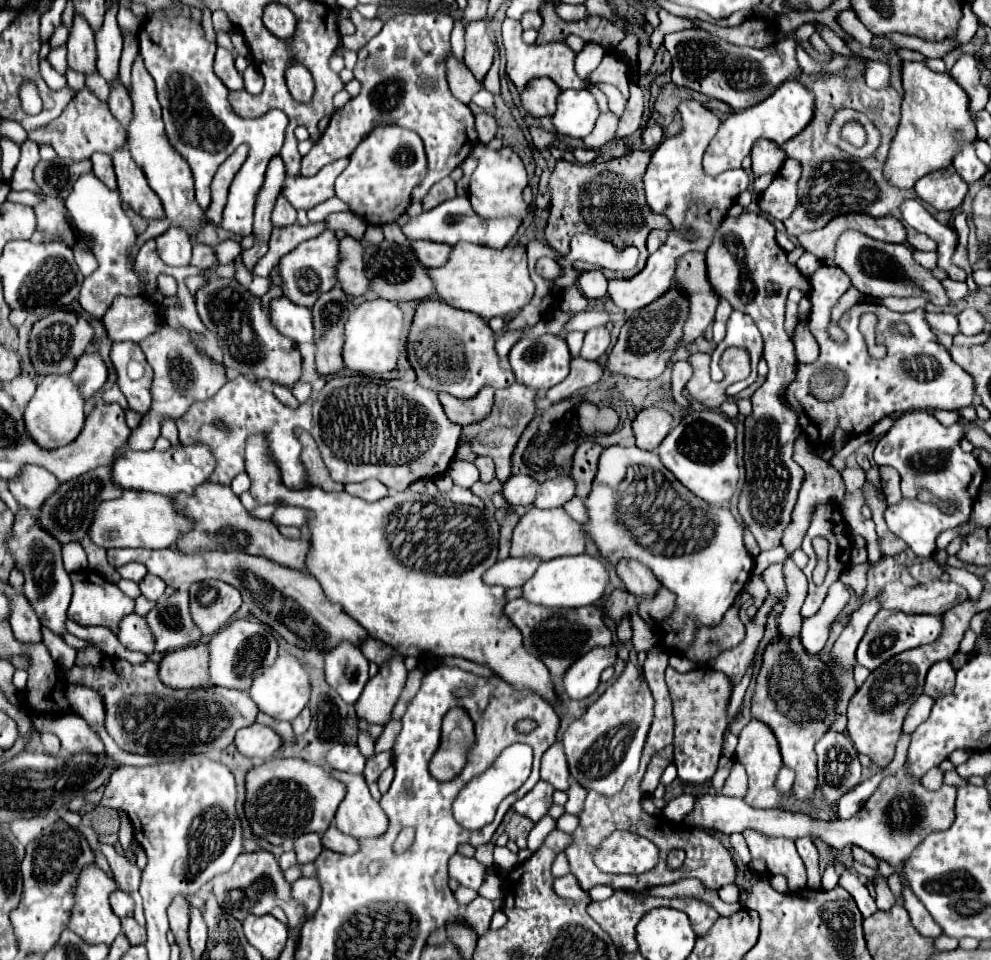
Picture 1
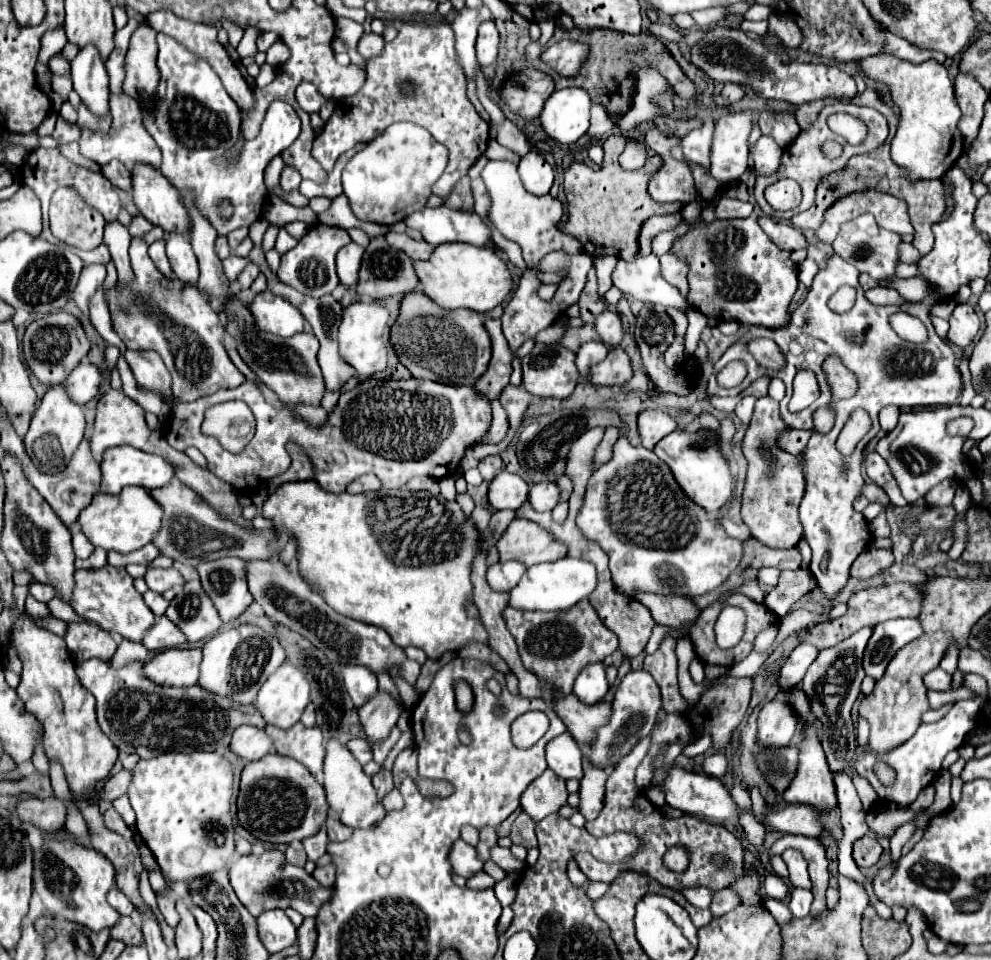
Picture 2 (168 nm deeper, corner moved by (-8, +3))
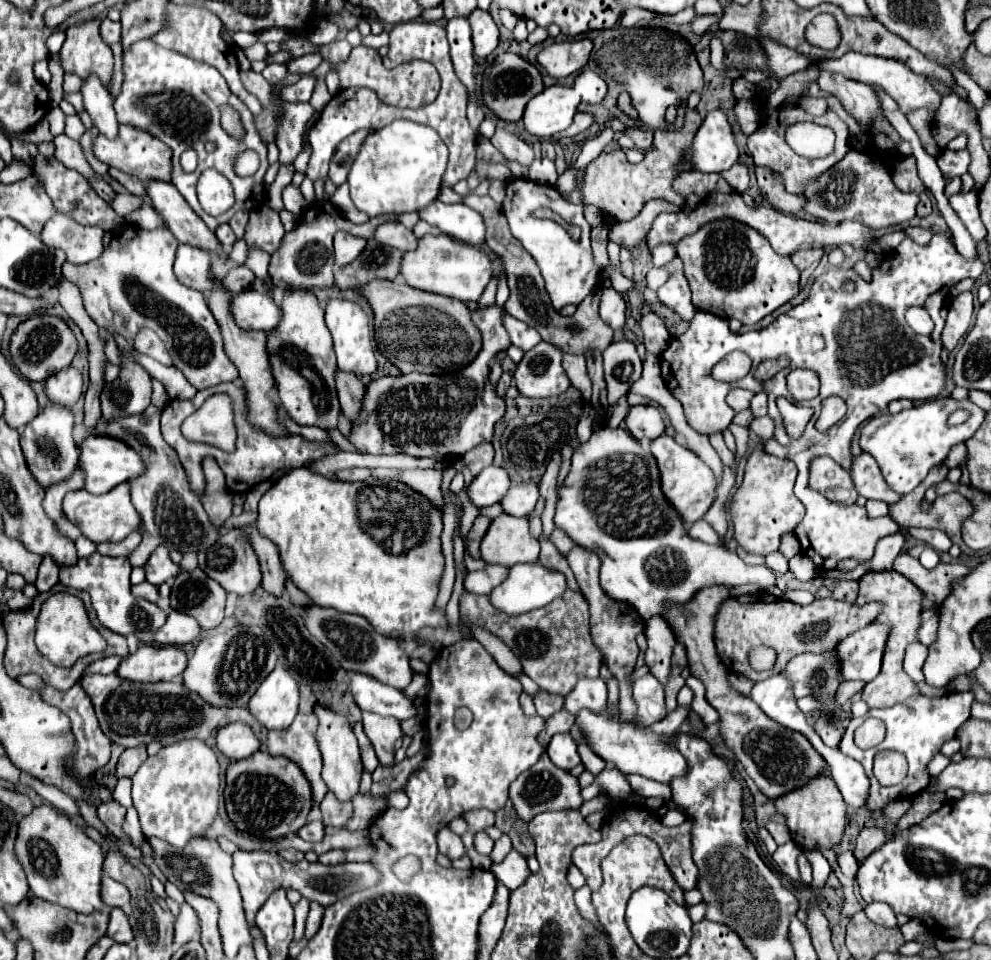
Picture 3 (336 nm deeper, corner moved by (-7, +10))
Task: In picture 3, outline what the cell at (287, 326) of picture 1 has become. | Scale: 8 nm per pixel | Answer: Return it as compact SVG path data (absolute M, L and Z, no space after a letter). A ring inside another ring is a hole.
M245 290L231 300L231 312L241 328L271 332L279 326L283 310L265 290Z

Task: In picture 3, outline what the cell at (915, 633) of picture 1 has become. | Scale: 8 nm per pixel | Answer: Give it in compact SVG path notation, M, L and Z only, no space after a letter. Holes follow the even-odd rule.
M871 622L865 628L857 630L855 634L847 636L847 640L839 642L839 660L843 660L841 664L841 672L845 680L865 680L871 682L879 670L881 670L881 658L885 652L885 644L891 632L891 624L881 624L881 622Z

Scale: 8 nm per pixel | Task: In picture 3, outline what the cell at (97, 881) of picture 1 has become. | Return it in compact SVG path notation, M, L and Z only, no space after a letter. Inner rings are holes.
M39 806L31 816L21 820L15 850L19 862L25 868L29 888L37 898L75 910L79 914L105 910L101 900L101 866L105 858L103 850L67 816L57 814L53 806Z

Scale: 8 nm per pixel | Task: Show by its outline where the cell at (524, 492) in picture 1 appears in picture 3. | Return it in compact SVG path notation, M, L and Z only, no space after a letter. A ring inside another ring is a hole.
M487 466L479 476L475 476L471 486L467 488L467 494L477 508L485 508L501 502L509 492L509 486L511 478L505 468Z

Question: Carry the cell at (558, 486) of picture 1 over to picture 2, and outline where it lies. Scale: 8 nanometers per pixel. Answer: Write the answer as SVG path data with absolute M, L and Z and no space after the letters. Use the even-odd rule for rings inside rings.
M538 483L528 491L528 503L534 511L550 511L558 503L558 487L554 483Z

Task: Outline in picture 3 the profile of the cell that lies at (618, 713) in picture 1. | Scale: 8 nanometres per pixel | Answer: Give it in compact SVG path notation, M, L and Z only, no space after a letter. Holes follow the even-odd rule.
M645 674L633 682L633 700L637 704L637 720L643 726L651 726L667 714L663 686L651 674Z

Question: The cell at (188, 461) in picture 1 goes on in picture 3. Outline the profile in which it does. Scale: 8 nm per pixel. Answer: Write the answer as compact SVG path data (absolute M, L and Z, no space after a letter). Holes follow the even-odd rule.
M91 436L79 444L79 452L81 452L79 460L83 464L83 470L87 472L85 490L89 490L91 494L105 494L111 488L115 488L117 484L129 482L147 470L145 462L137 450L133 450L129 444L125 444L117 438L111 438L111 436Z

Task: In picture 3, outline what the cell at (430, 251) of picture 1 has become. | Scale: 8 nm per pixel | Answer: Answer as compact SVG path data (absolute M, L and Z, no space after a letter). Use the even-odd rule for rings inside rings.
M397 222L381 224L375 230L375 240L379 240L379 244L387 244L387 246L399 248L401 252L415 250L417 242L419 242L419 238L411 230L407 230L403 224L397 224Z

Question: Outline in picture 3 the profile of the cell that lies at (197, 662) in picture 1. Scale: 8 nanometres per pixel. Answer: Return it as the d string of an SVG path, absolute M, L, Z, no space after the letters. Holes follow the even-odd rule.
M143 644L135 654L129 654L117 668L119 676L139 682L179 680L187 668L187 652L179 646Z

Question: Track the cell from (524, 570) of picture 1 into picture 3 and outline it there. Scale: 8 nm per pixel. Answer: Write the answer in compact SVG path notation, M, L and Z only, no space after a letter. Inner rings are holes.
M487 564L483 570L469 572L465 576L465 590L473 594L489 594L507 578L507 574L509 574L509 566Z

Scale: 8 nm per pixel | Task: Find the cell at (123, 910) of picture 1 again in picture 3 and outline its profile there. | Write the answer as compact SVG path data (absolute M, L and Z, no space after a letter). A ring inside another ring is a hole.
M105 876L101 882L101 896L109 908L115 908L115 906L127 908L129 906L129 890L121 882L115 882L109 876Z

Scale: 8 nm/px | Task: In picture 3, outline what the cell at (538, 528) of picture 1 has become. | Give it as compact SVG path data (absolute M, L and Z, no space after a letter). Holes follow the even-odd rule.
M503 514L493 518L481 544L481 556L489 564L535 562L539 560L539 540L531 534L527 518Z

